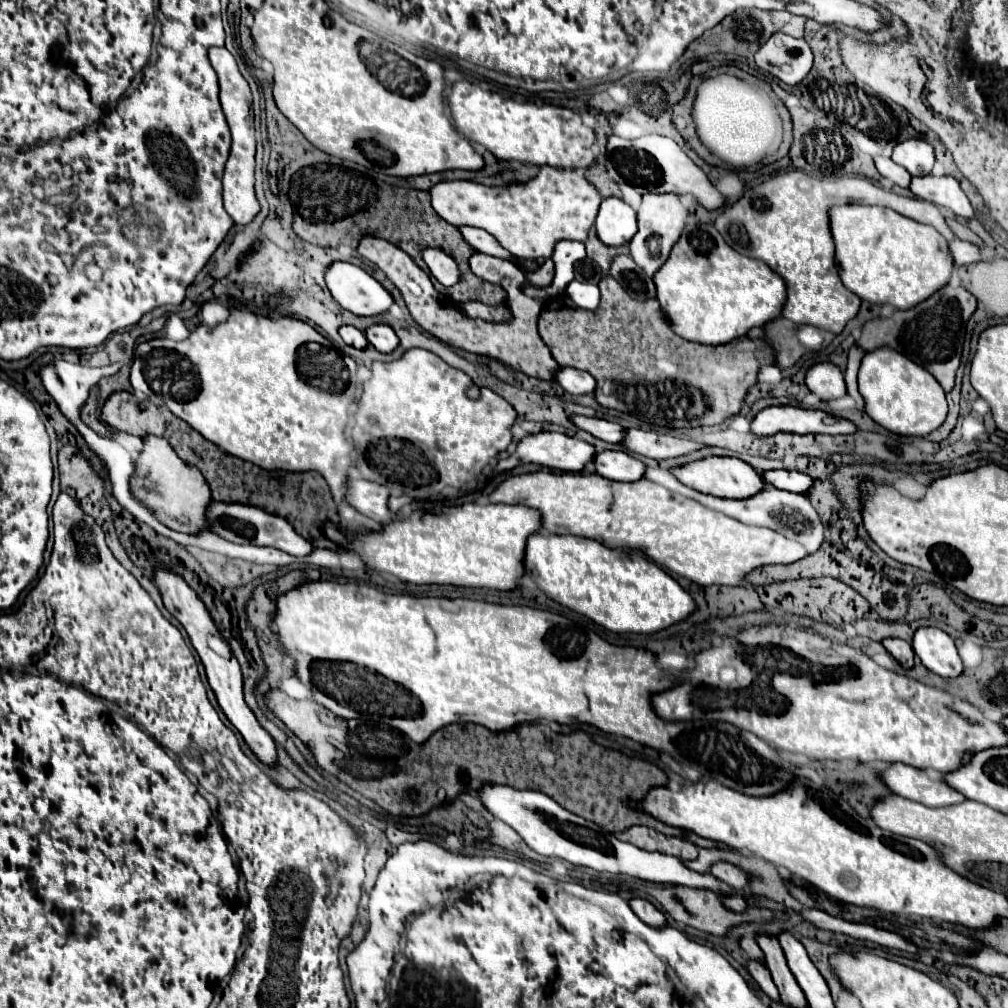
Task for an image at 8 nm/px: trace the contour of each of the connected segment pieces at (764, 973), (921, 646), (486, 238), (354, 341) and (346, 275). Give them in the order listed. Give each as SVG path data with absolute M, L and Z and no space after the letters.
M747 961L747 969L749 969L749 973L751 973L751 977L759 983L759 987L773 999L773 1001L779 1001L779 993L777 993L777 987L775 987L775 983L773 983L773 979L771 979L771 973L769 973L769 969L767 969L767 965L765 963L761 963L761 961Z
M921 627L913 637L913 649L923 665L939 677L959 677L963 671L961 657L953 639L935 627Z
M461 227L459 231L461 231L461 235L465 237L465 241L467 241L471 247L475 247L477 251L487 253L487 255L493 255L493 257L501 257L501 259L507 259L507 261L513 261L513 263L515 263L515 257L513 257L509 251L505 251L505 249L495 241L495 237L489 235L487 231L473 229L473 227Z
M345 325L345 327L339 329L339 333L341 333L343 341L345 341L347 345L355 347L355 349L367 349L367 345L369 345L369 341L365 339L365 335L363 335L359 329L355 329L355 327Z
M333 263L325 275L335 301L361 317L381 315L395 303L393 295L367 271L351 263Z

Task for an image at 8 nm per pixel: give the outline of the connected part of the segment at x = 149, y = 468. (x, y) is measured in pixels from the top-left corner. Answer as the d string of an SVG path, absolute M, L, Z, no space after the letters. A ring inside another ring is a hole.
M145 437L143 451L137 463L137 477L145 483L145 489L131 489L139 501L155 511L159 521L173 531L201 533L207 525L207 505L211 503L211 489L195 465L185 463L173 451L173 447L161 437Z

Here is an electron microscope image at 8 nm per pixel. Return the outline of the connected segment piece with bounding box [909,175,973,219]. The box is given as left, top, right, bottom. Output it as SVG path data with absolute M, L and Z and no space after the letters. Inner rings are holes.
M935 175L911 177L909 189L919 199L931 201L939 207L953 209L955 215L961 215L965 219L973 217L973 207L955 177L949 177L949 175L945 175L945 177L935 177Z

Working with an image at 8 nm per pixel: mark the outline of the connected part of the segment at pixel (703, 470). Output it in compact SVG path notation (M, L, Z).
M707 457L677 469L671 469L671 473L675 473L675 477L679 481L683 481L683 485L697 489L701 493L707 495L715 495L715 497L723 497L723 499L743 499L743 497L751 497L755 493L759 493L759 489L765 489L767 483L763 481L763 477L745 461L737 459L737 457Z

